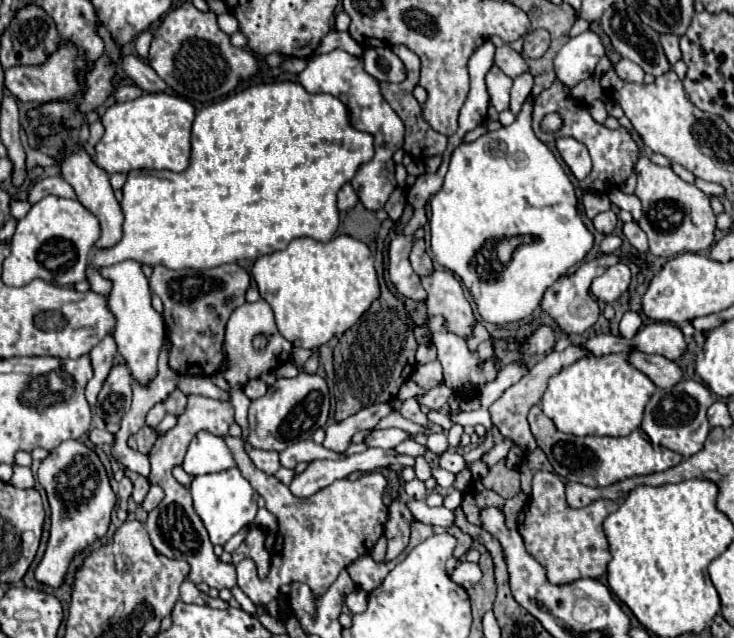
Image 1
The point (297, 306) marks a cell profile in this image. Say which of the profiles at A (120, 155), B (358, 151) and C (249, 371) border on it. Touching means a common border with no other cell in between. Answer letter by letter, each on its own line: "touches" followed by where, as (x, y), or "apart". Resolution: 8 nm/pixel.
A: apart
B: touches (292, 240)
C: touches (275, 322)

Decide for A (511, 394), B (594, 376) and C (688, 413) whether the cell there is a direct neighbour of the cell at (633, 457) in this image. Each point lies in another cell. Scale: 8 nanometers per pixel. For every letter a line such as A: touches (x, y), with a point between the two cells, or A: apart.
A: touches (529, 425)
B: touches (581, 435)
C: touches (650, 440)

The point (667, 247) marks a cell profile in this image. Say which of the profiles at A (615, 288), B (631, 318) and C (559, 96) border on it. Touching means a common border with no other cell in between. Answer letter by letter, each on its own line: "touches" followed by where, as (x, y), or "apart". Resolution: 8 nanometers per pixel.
A: apart
B: apart
C: touches (634, 162)

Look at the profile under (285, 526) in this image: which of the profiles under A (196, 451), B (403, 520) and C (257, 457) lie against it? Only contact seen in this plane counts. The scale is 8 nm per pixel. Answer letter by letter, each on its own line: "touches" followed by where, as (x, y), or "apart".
A: touches (231, 451)
B: touches (387, 518)
C: touches (255, 465)

